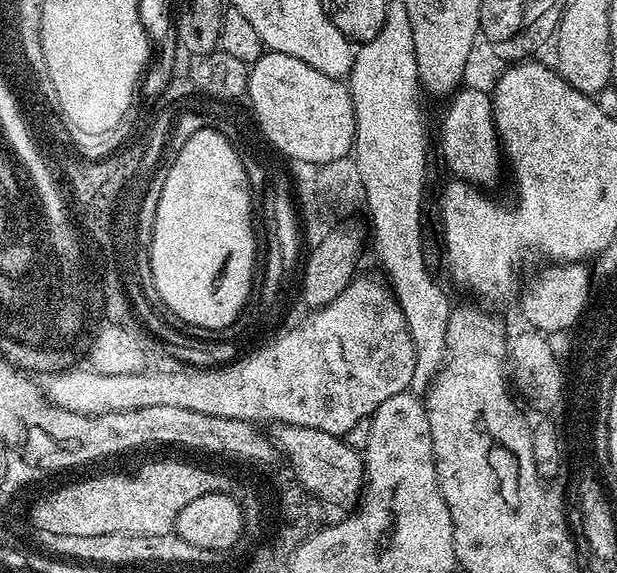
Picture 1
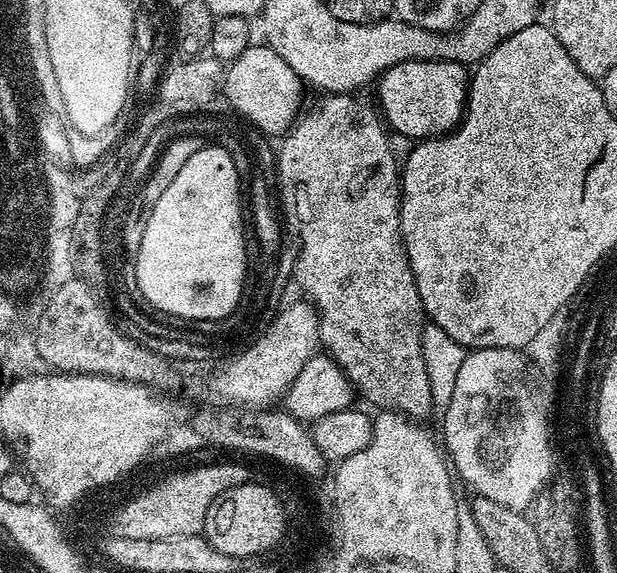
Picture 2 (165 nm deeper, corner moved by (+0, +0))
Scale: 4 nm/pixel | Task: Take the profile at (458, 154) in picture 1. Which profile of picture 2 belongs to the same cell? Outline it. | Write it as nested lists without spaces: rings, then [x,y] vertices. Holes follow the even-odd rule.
[[[407,60],[390,66],[379,76],[375,85],[376,96],[380,99],[379,111],[387,127],[399,136],[408,137],[409,141],[419,142],[429,140],[431,136],[442,136],[445,132],[452,131],[464,116],[464,105],[468,103],[469,83],[469,69],[453,60]]]

